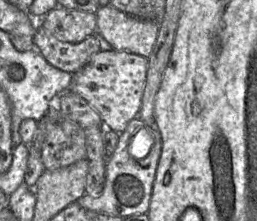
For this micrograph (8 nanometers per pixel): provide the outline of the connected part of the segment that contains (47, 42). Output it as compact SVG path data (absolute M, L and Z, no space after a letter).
M39 24L33 43L35 49L49 64L71 74L83 68L100 51L99 42L94 35L86 37L79 43L62 42Z

